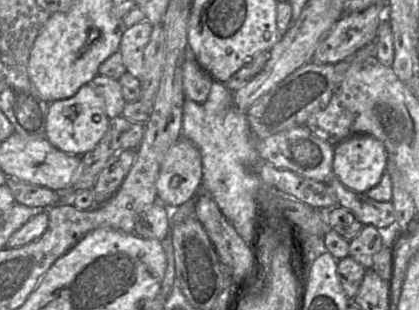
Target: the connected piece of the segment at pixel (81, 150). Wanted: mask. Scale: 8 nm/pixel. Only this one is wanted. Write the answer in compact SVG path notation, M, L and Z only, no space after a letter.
M85 84L74 96L50 103L46 119L45 138L55 148L81 157L98 144L108 126L109 118L103 99L91 84Z

